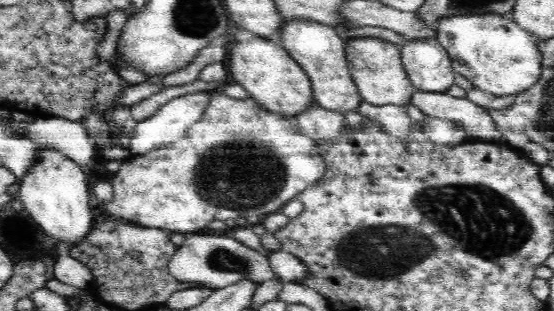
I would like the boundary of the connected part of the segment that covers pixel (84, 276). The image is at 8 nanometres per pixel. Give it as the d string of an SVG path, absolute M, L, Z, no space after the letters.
M58 242L55 251L55 265L53 265L53 277L57 280L77 287L81 290L89 290L93 274L84 263L73 259L65 242Z

